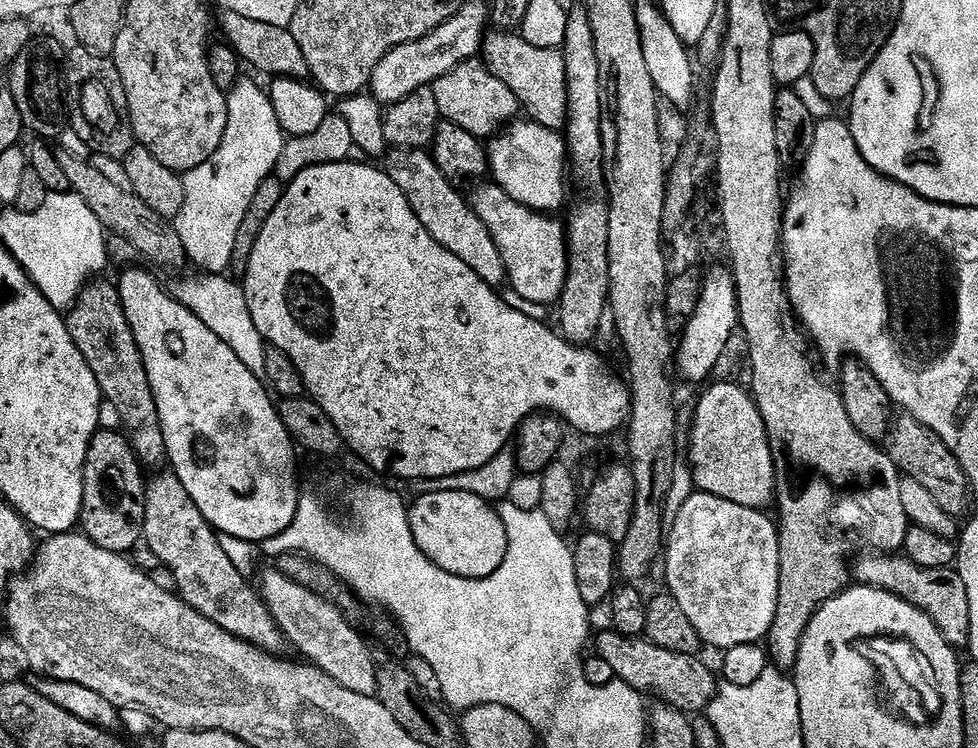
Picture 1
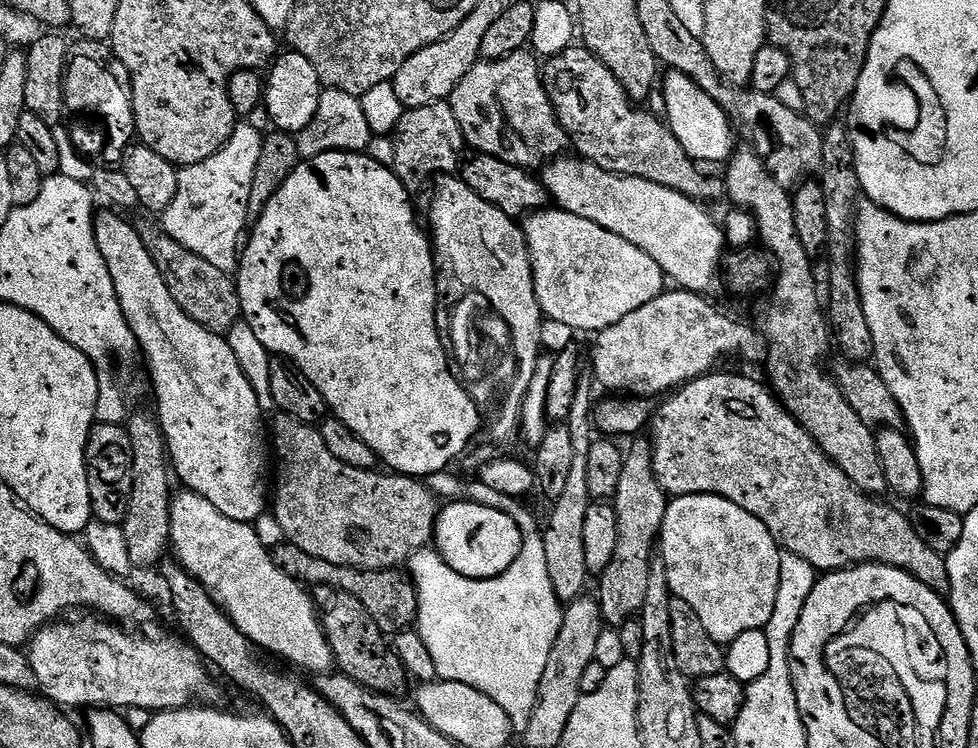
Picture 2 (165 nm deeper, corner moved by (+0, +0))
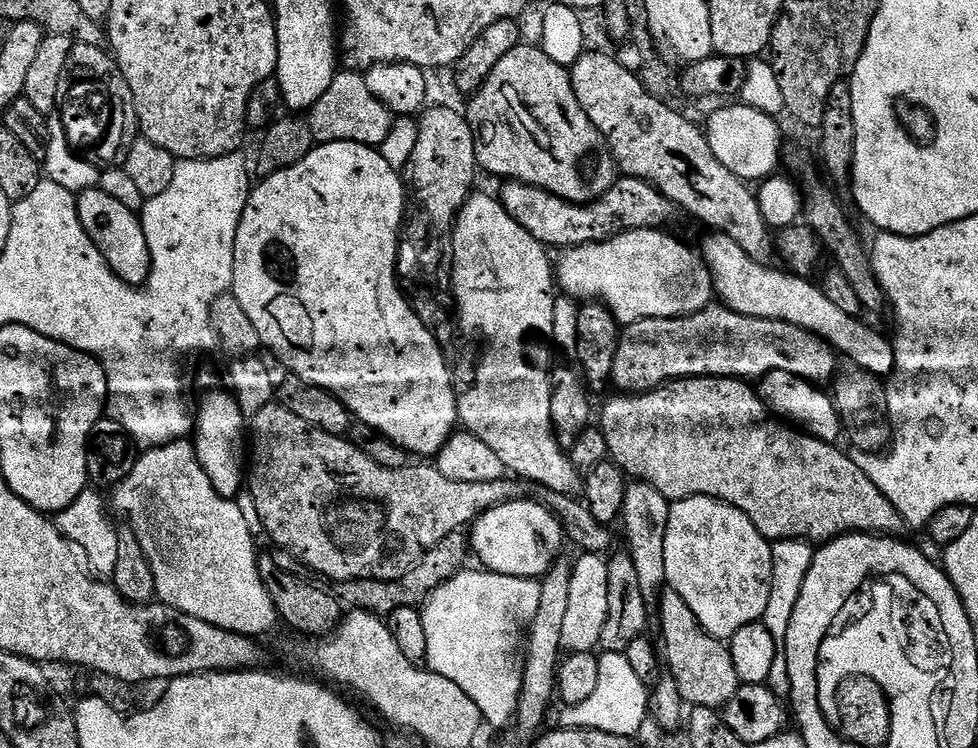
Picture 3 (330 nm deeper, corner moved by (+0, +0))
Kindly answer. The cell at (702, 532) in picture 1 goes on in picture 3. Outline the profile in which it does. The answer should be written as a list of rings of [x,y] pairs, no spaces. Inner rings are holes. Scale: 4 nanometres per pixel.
[[[691,496],[685,500],[671,501],[670,526],[666,526],[666,578],[667,587],[672,588],[694,610],[694,618],[714,638],[728,642],[742,626],[763,621],[766,605],[770,603],[772,575],[772,544],[734,506],[709,496]]]

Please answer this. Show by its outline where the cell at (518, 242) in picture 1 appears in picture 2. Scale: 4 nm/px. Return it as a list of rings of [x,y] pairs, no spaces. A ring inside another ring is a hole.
[[[549,206],[523,217],[522,227],[532,259],[534,290],[538,294],[540,308],[551,323],[553,320],[564,328],[595,334],[606,326],[614,326],[614,322],[622,322],[626,314],[634,314],[638,306],[646,306],[646,302],[658,298],[665,291],[665,274],[650,254],[626,242],[626,238],[618,238],[618,234],[610,234],[610,230],[602,230],[602,226],[586,222],[586,218],[578,218],[578,214]]]

